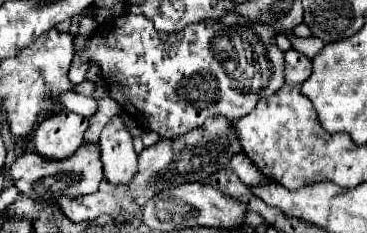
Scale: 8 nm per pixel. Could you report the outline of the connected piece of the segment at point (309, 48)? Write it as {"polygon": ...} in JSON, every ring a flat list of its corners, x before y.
{"polygon":[[286,29,286,31,282,31,294,45,294,49,296,51,300,51,300,53,304,53,306,57,314,57,322,47,324,47,324,43,320,41,320,39,316,39,316,37,310,37,310,39,300,39,300,37,296,37,290,29]]}

